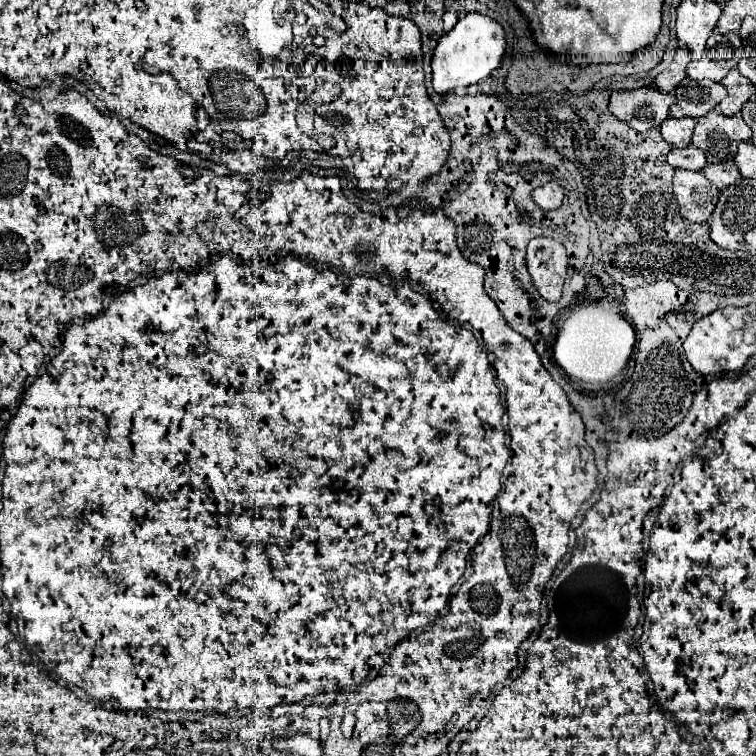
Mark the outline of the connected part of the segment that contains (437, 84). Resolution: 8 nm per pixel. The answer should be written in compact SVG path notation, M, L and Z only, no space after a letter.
M466 13L452 31L444 33L432 55L432 85L436 93L446 93L458 87L468 87L486 79L496 67L500 67L506 49L506 33L492 17L480 13Z

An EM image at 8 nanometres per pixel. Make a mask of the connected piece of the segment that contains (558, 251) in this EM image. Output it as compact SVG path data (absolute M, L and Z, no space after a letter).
M546 237L532 239L526 249L526 267L530 271L536 291L546 301L558 301L562 297L562 285L566 279L566 247Z

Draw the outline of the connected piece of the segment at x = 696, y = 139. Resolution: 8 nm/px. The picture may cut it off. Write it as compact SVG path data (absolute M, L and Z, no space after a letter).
M712 109L696 119L692 145L700 147L708 161L734 161L738 143L748 139L752 139L752 131L742 117L726 117Z

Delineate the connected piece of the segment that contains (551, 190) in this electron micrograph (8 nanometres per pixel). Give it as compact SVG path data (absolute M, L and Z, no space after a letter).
M544 183L532 191L532 201L540 209L558 209L562 205L564 189L556 183Z

